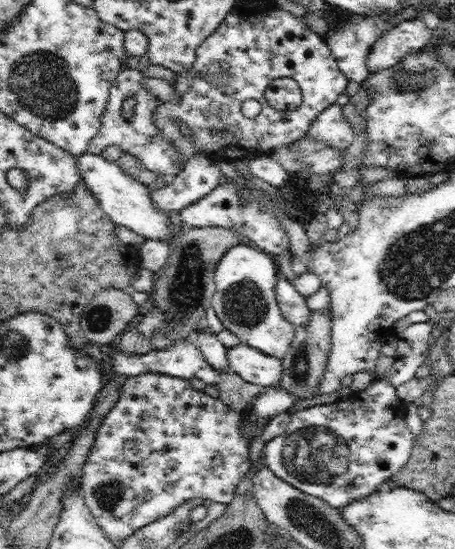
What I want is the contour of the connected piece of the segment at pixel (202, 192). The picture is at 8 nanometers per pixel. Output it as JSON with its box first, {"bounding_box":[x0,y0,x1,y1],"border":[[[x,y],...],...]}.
{"bounding_box":[153,153,223,213],"border":[[[195,153],[176,176],[169,179],[166,186],[153,190],[154,205],[167,213],[171,210],[183,210],[209,196],[211,190],[219,186],[221,176],[223,174],[213,161]]]}

